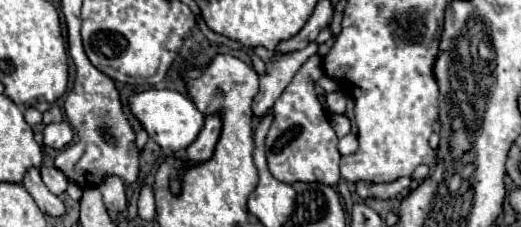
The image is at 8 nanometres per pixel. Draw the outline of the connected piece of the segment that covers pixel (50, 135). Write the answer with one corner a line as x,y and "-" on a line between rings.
64,120
64,122
58,122
58,124
48,124
44,128
44,144
48,148
54,148
54,150
62,150
66,148
74,138
74,132
70,128
70,124

